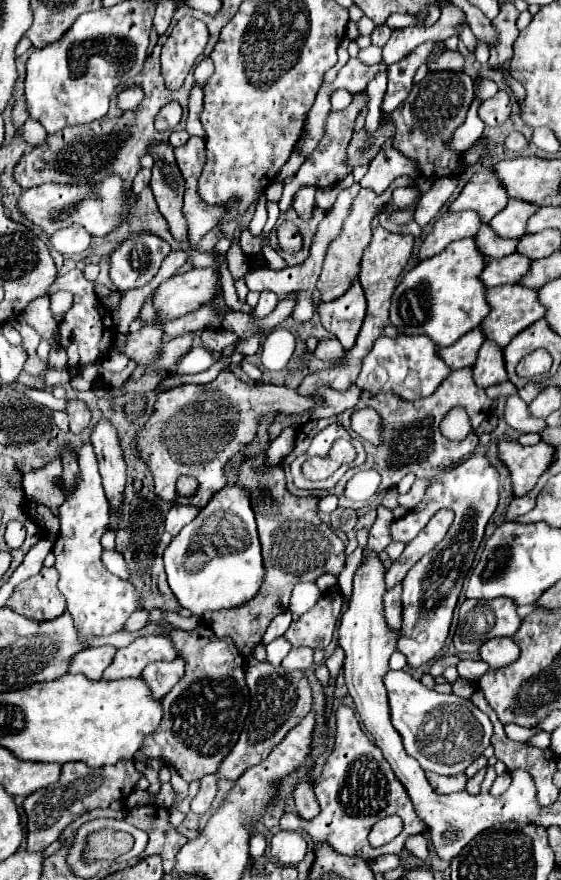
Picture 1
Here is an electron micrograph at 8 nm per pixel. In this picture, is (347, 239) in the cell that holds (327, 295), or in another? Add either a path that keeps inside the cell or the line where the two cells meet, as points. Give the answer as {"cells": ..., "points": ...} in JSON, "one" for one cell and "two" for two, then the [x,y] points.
{"cells":"one","points":[[344,268]]}

